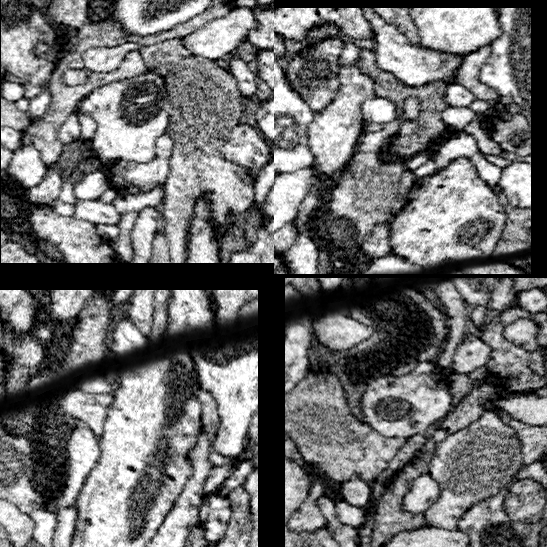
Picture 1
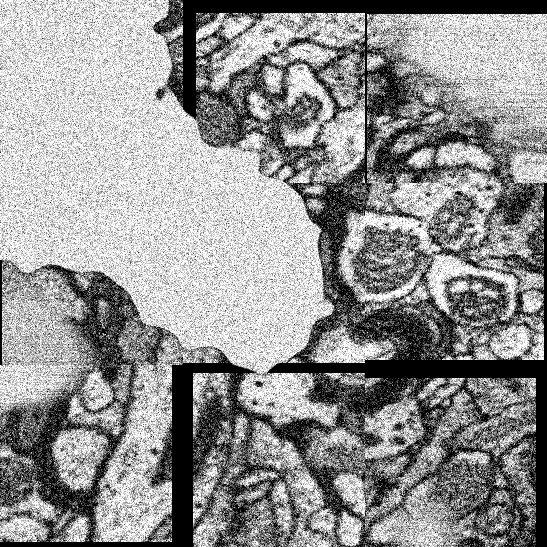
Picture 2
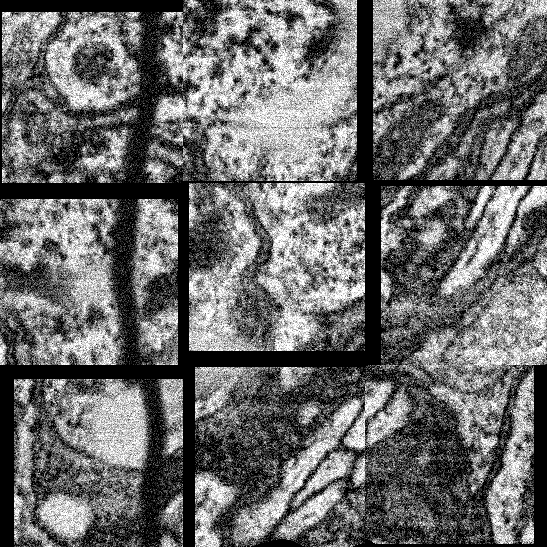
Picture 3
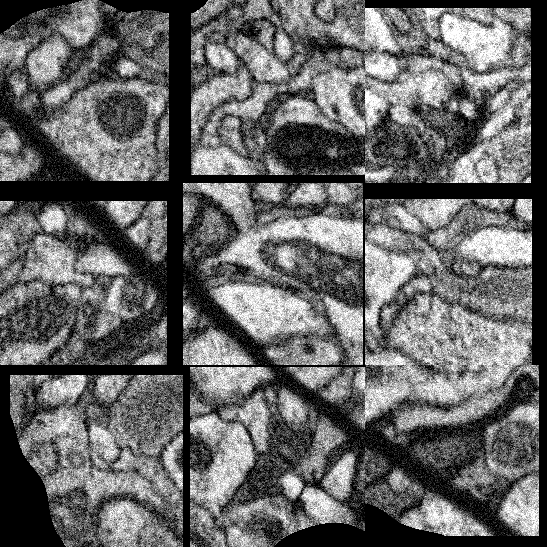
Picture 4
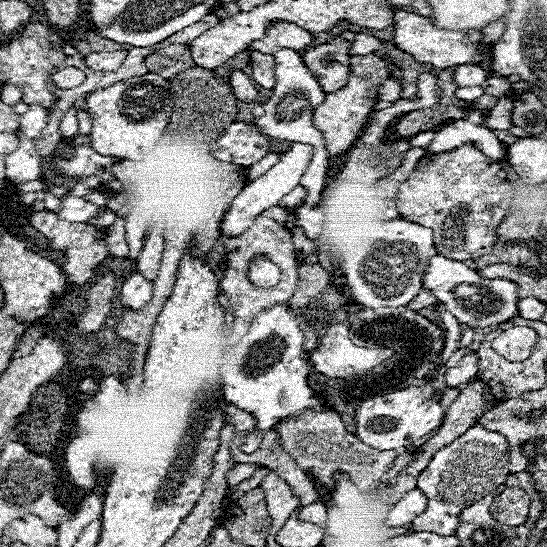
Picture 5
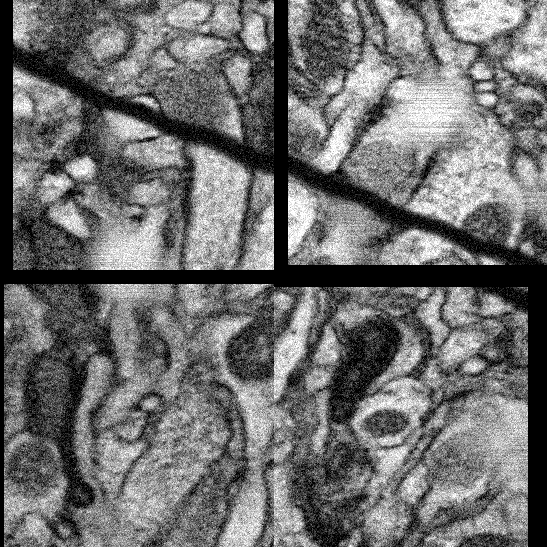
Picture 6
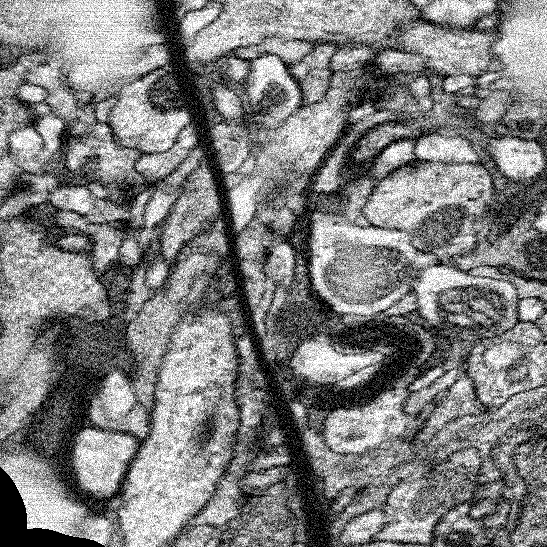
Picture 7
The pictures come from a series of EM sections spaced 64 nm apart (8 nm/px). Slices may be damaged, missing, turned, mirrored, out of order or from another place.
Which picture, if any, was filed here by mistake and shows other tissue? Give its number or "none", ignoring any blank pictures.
3

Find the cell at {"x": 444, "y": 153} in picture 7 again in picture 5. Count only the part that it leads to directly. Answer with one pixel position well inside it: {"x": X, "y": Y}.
{"x": 472, "y": 130}

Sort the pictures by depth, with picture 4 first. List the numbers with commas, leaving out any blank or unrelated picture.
4, 6, 1, 5, 2, 7

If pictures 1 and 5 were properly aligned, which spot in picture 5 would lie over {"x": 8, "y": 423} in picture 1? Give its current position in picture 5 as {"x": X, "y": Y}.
{"x": 33, "y": 438}

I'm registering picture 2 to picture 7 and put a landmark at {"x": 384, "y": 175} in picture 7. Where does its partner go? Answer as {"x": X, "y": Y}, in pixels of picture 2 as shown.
{"x": 411, "y": 181}

